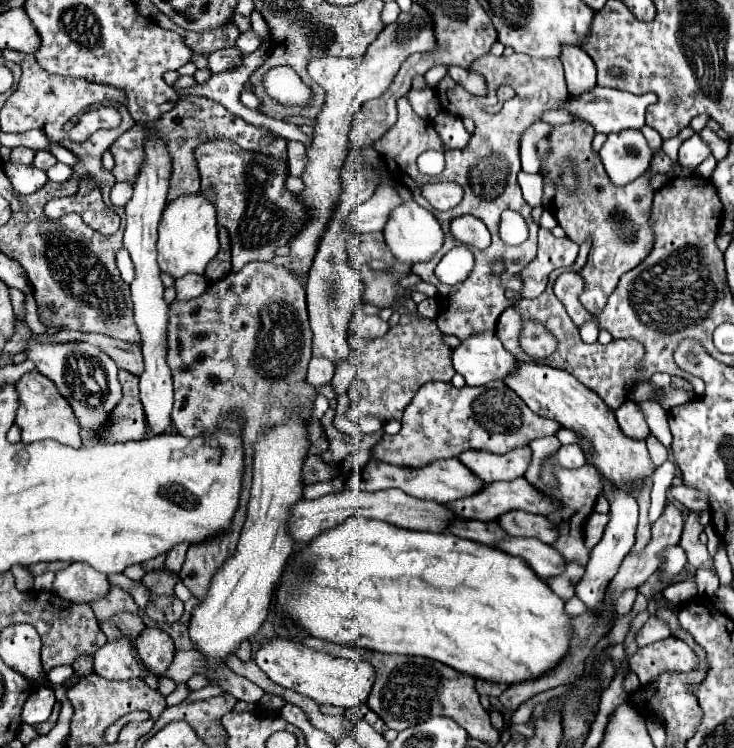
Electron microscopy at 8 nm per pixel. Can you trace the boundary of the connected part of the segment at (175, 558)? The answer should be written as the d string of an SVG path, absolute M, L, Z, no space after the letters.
M182 543L182 545L176 545L176 547L168 553L164 567L168 567L168 573L170 573L170 575L178 575L178 573L180 573L180 567L182 567L182 563L184 563L184 555L186 555L186 545L184 545L184 543Z

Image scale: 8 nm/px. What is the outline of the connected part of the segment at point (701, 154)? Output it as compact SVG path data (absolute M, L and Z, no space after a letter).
M692 135L690 139L686 139L680 147L678 153L678 163L682 163L682 167L690 167L692 171L710 155L708 145L700 139L700 135Z

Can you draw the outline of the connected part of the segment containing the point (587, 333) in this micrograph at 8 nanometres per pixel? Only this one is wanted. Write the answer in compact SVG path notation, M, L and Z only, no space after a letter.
M586 321L580 327L580 337L582 337L584 343L594 343L598 339L598 333L600 333L598 321Z

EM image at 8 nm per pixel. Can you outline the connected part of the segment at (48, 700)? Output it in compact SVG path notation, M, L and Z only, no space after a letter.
M38 687L38 689L28 697L28 701L24 703L22 721L28 723L28 725L44 723L44 721L50 717L54 703L56 703L54 693L52 693L50 689L46 689L46 687Z

